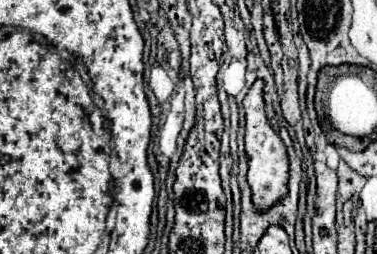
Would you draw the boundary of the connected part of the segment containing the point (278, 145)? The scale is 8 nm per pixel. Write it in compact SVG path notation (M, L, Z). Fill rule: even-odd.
M256 80L250 90L246 92L242 104L246 110L246 152L248 152L248 182L252 188L252 200L258 206L258 210L270 208L274 202L282 200L286 196L286 182L288 182L288 156L286 148L280 140L280 136L272 130L272 126L266 120L264 114L264 80Z

